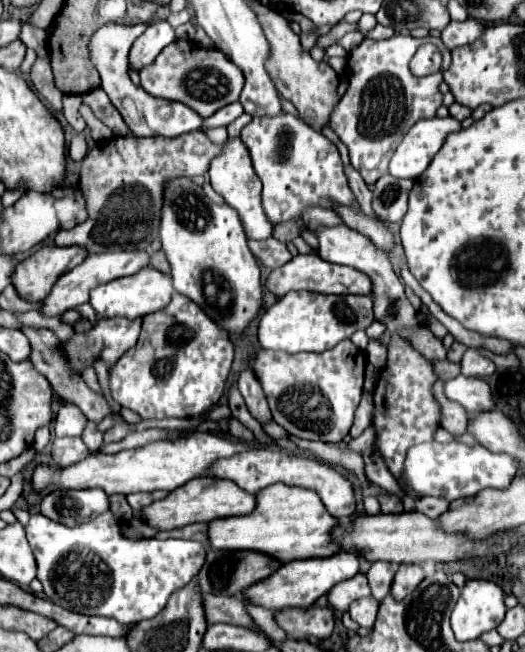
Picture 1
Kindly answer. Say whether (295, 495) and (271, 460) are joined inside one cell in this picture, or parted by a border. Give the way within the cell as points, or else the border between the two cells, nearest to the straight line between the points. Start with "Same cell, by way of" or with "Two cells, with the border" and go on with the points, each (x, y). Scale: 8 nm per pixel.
Two cells, with the border (255, 495), (259, 490), (275, 482), (302, 486), (319, 494), (328, 513), (332, 517), (338, 518), (339, 522)

